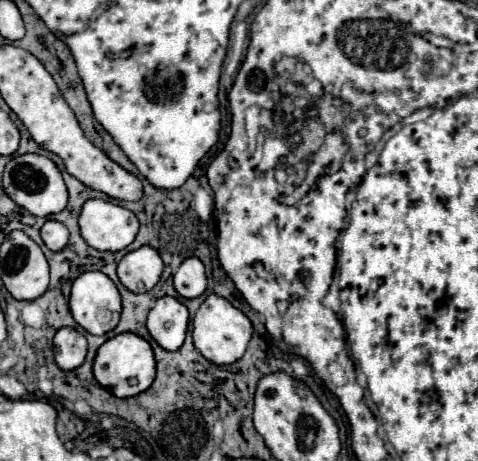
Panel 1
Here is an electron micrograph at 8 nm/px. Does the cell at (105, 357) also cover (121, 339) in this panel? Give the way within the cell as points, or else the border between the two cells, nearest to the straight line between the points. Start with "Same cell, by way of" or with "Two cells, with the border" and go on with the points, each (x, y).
Same cell, by way of (112, 348)

